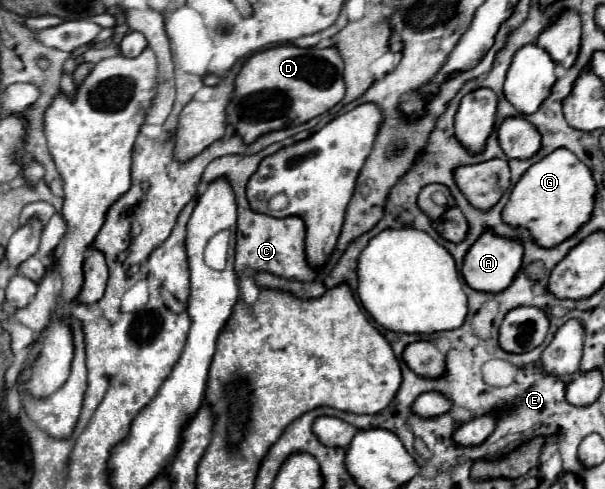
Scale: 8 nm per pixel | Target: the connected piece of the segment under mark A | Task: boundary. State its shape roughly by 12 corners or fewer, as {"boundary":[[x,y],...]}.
{"boundary":[[487,230],[465,254],[473,290],[511,286],[523,264],[521,242]]}

